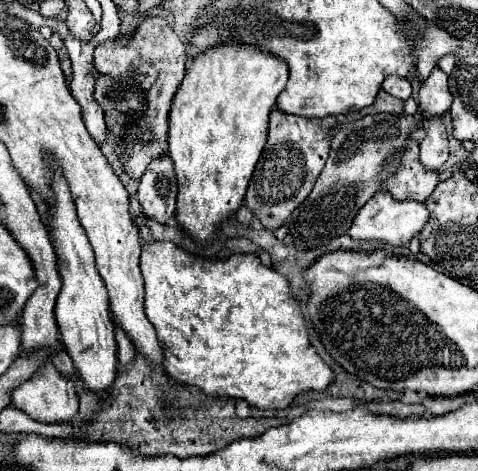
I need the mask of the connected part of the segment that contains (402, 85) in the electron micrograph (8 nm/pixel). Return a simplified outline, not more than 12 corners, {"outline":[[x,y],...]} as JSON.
{"outline":[[388,76],[382,88],[388,94],[410,98],[410,82],[400,76]]}

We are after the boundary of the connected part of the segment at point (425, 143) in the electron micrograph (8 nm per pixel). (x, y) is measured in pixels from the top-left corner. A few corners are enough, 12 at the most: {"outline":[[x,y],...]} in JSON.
{"outline":[[440,116],[422,120],[420,162],[438,172],[448,160],[448,132]]}

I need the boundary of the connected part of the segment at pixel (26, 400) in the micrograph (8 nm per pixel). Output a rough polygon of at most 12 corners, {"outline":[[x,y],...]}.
{"outline":[[52,362],[12,392],[12,404],[46,424],[78,414],[74,382]]}

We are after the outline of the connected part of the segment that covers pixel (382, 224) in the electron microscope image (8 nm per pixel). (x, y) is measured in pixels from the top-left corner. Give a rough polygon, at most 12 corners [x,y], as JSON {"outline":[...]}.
{"outline":[[376,192],[348,234],[354,240],[408,244],[428,222],[416,200]]}

